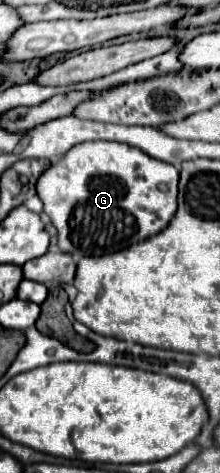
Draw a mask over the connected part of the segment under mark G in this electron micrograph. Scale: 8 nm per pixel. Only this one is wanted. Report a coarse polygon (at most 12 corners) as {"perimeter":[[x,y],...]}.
{"perimeter":[[116,141],[38,179],[58,247],[116,253],[176,215],[178,169]]}

